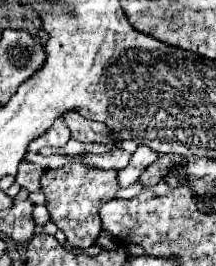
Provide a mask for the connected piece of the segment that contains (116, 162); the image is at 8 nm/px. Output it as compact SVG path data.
M115 149L113 153L103 153L103 155L87 153L81 163L83 163L85 167L89 167L89 169L93 167L93 169L115 169L115 171L119 171L119 169L127 167L129 159L131 159L131 155L129 155L127 151Z

